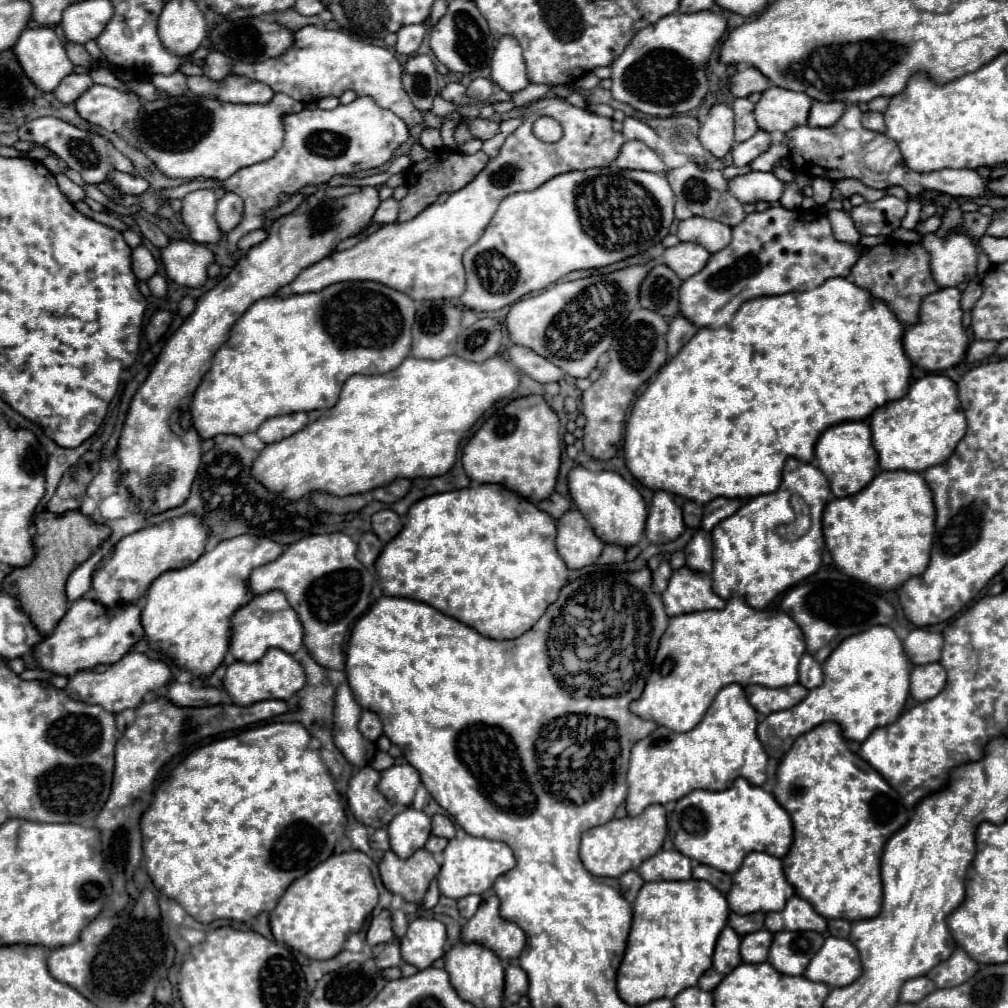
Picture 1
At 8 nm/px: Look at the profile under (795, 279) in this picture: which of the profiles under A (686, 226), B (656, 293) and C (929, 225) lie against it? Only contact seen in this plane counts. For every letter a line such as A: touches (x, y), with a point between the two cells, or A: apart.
A: touches (726, 245)
B: touches (678, 297)
C: apart

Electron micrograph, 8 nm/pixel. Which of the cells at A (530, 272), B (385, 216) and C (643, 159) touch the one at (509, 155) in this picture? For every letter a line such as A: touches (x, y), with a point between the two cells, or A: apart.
A: touches (498, 207)
B: touches (387, 222)
C: touches (618, 152)

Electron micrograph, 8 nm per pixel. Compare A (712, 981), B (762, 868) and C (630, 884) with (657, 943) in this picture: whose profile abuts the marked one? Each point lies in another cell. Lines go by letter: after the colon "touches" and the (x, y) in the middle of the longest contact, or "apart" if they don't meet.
A: touches (702, 975)
B: touches (727, 902)
C: touches (638, 893)

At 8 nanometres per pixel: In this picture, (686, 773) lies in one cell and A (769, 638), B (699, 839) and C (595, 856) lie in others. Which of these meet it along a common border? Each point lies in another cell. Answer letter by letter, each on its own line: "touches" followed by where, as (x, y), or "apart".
A: touches (704, 713)
B: touches (720, 789)
C: touches (646, 807)

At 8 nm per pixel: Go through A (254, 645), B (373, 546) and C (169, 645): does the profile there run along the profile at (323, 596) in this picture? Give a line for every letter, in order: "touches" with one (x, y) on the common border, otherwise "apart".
A: touches (290, 606)
B: touches (359, 560)
C: touches (258, 567)

